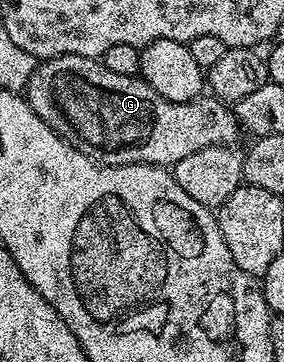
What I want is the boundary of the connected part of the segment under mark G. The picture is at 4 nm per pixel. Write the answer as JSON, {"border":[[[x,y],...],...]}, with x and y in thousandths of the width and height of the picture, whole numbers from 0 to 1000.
{"border":[[[218,152],[197,163],[148,166],[102,213],[88,243],[95,287],[243,401],[268,406],[366,461],[521,450],[556,461],[613,464],[623,445],[694,423],[708,412],[824,398],[849,373],[849,343],[824,304],[778,273],[704,268],[662,285],[613,285],[553,257],[496,213],[440,213],[370,191],[349,163],[282,152]]]}

